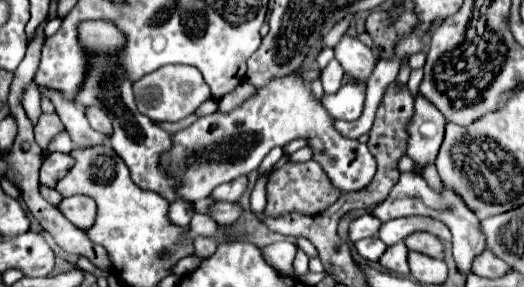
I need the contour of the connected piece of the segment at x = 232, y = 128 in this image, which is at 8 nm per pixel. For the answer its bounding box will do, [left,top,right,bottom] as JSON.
[160,36,376,204]

